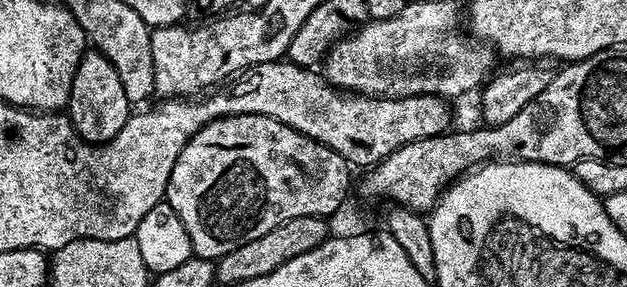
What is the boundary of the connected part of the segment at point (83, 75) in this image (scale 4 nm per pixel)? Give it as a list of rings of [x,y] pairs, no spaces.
[[[86,51],[79,62],[79,70],[75,70],[75,82],[71,86],[71,98],[67,105],[67,115],[73,121],[75,130],[88,144],[105,144],[128,122],[131,105],[123,90],[123,82],[119,82],[119,74],[115,66],[101,52]]]

